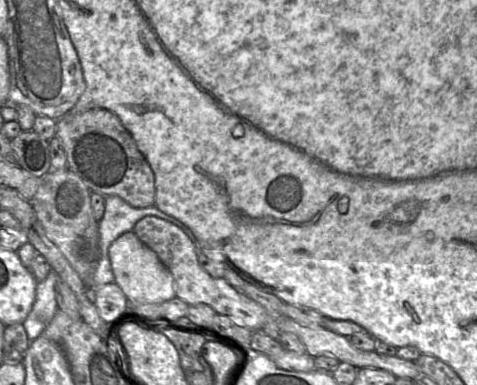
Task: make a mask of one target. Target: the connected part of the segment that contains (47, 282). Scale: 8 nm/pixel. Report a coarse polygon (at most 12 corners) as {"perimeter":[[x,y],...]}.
{"perimeter":[[52,269],[37,282],[23,323],[30,341],[42,335],[59,309]]}

